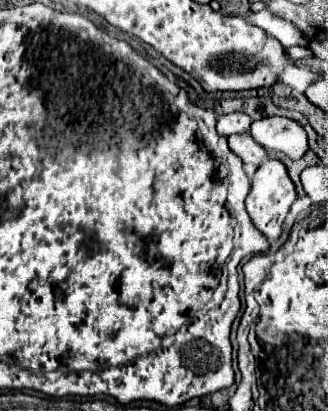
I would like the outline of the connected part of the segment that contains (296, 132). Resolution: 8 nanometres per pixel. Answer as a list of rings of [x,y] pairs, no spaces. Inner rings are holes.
[[[263,117],[251,123],[253,139],[267,151],[281,151],[291,159],[303,157],[307,151],[305,129],[287,117]]]

